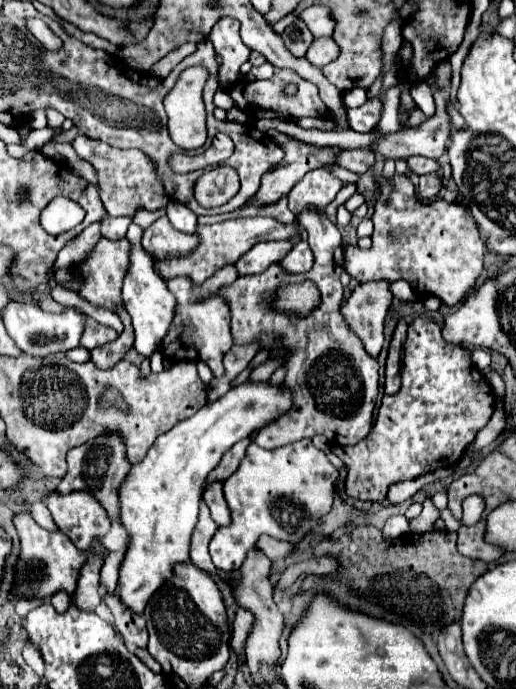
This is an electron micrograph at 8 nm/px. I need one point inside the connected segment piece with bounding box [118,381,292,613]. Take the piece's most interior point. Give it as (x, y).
(159, 498)

